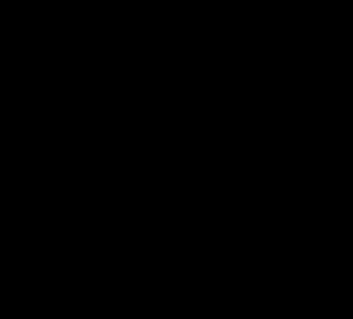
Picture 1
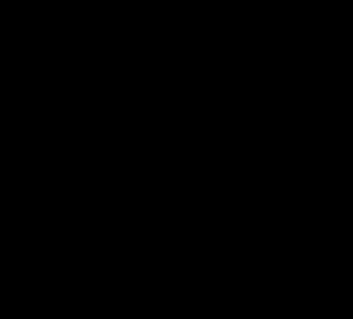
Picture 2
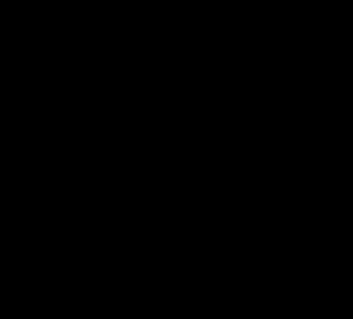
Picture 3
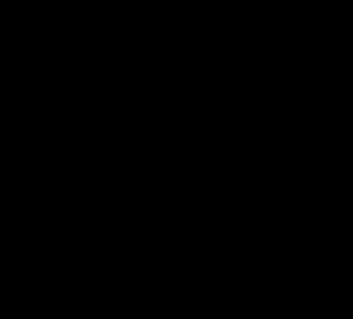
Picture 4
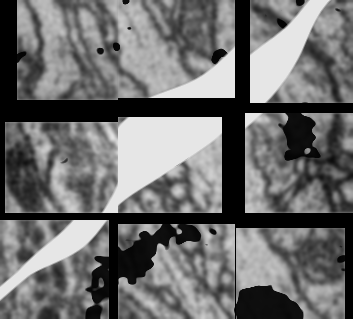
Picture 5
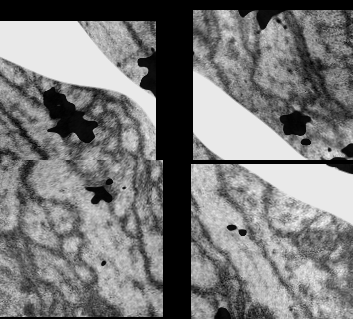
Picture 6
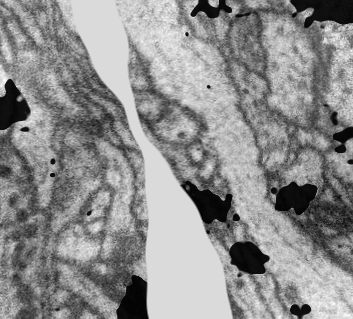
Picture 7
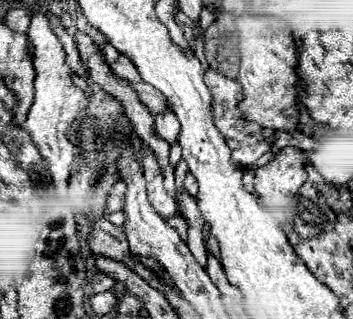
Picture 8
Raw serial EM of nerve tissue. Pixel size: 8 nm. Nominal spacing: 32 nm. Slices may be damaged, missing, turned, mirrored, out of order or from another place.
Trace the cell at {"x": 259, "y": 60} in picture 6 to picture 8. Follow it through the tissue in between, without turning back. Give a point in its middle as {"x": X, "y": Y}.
{"x": 267, "y": 50}

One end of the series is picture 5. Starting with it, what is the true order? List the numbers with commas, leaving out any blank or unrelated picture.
5, 8, 7, 6

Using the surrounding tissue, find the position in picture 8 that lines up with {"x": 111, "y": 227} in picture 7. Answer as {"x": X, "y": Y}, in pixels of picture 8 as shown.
{"x": 130, "y": 218}

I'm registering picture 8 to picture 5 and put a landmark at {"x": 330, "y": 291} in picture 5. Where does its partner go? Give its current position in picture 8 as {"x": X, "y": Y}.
{"x": 325, "y": 250}

